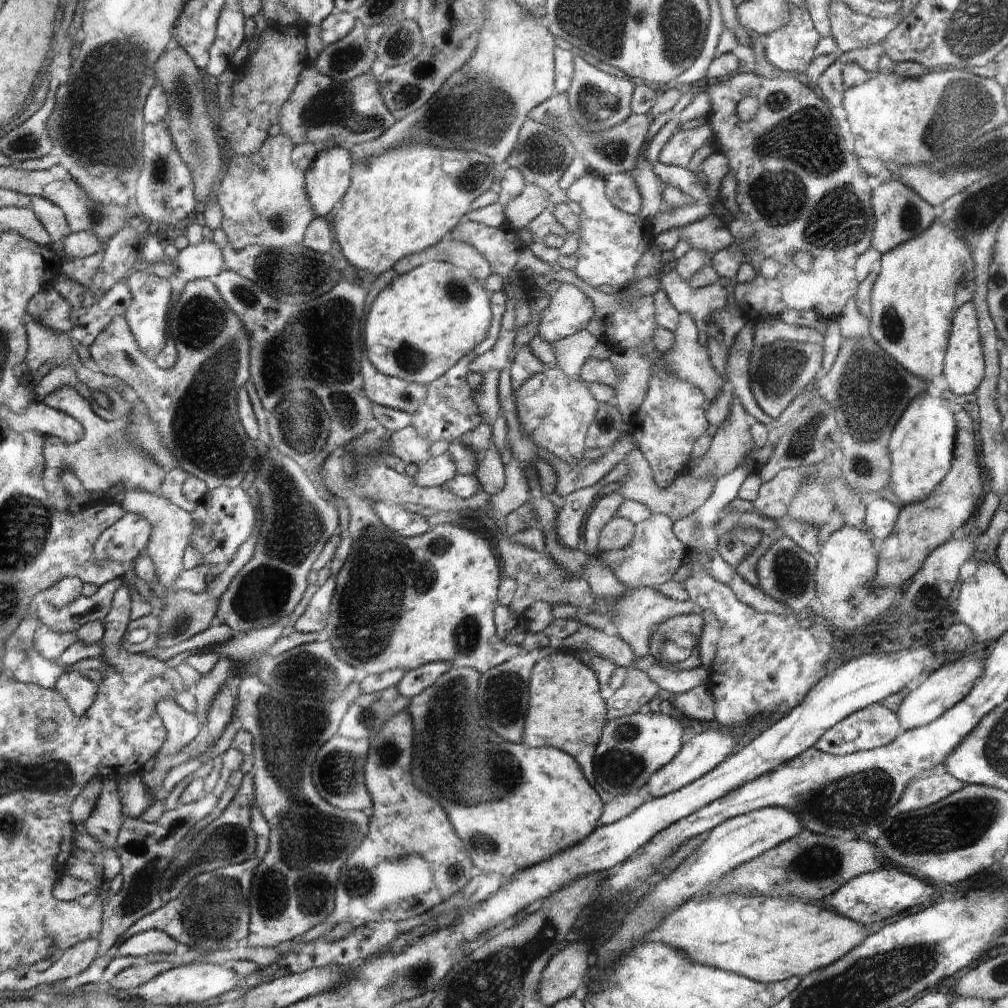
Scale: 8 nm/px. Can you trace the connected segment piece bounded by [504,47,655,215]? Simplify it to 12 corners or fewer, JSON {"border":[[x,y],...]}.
{"border":[[555,50],[558,94],[532,110],[504,166],[567,190],[588,172],[637,215],[628,171],[655,115],[634,84]]}

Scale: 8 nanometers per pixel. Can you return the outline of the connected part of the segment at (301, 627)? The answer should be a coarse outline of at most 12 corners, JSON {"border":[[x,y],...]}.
{"border":[[334,576],[318,587],[306,612],[296,622],[298,632],[326,628]]}

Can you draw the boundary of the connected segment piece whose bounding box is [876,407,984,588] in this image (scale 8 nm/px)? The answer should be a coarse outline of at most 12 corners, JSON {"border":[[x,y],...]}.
{"border":[[958,407],[951,470],[899,509],[877,585],[897,588],[966,525],[982,494],[974,424]]}

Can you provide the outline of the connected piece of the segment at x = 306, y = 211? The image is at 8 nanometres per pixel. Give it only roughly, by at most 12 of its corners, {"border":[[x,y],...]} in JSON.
{"border":[[279,133],[233,153],[215,199],[236,250],[287,249],[314,218]]}

